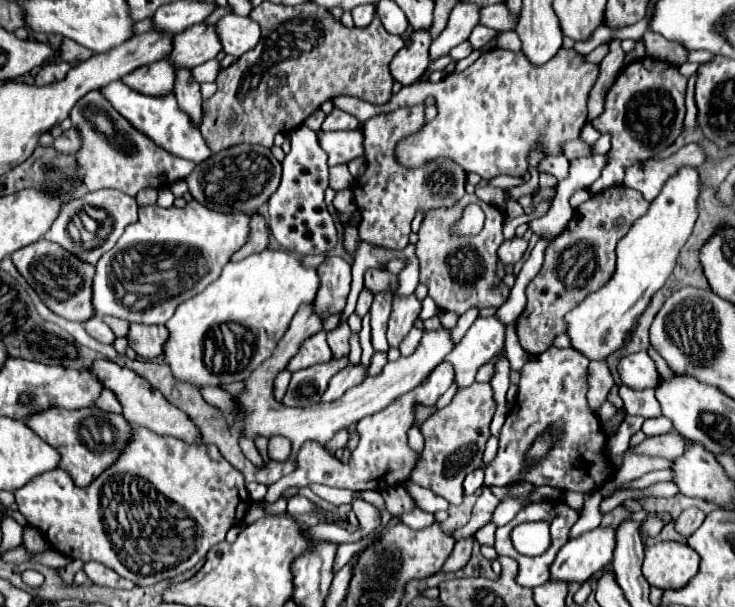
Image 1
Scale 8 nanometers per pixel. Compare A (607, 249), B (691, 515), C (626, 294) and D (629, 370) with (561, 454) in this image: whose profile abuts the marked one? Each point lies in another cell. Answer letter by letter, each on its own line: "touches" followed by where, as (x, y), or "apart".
A: touches (544, 350)
B: apart
C: touches (580, 352)
D: apart

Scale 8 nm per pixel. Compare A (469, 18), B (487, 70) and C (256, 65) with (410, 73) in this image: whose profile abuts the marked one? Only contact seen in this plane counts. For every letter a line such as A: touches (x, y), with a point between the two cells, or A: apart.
A: touches (428, 50)
B: touches (412, 83)
C: touches (391, 61)

